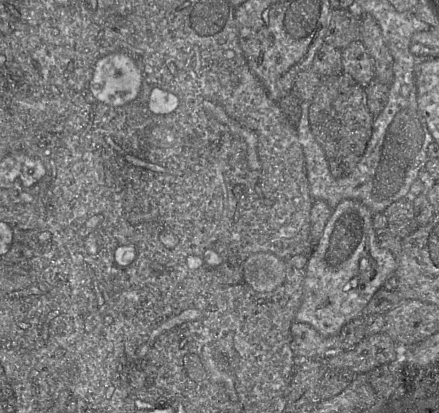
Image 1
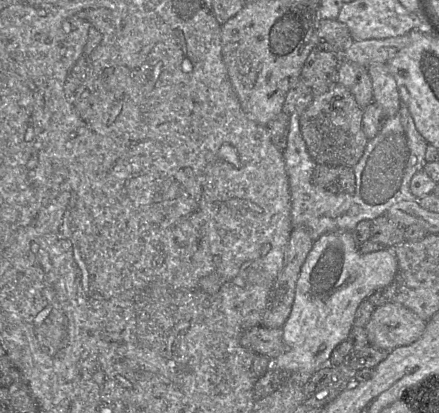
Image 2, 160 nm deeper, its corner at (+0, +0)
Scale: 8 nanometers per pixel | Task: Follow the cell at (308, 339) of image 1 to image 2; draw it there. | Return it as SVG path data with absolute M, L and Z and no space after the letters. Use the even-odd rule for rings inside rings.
M258 325L244 331L240 338L241 345L252 352L275 359L286 350L281 328L266 328Z

